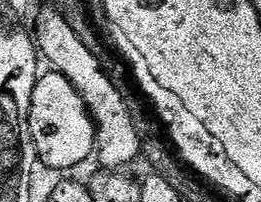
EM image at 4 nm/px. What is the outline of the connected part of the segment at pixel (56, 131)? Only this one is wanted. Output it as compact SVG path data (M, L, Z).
M48 69L37 78L34 97L30 105L28 114L28 132L32 134L32 146L36 149L36 158L42 164L53 163L56 167L76 167L79 163L84 163L89 158L93 158L96 149L96 126L92 124L92 114L86 109L82 97L56 71Z

